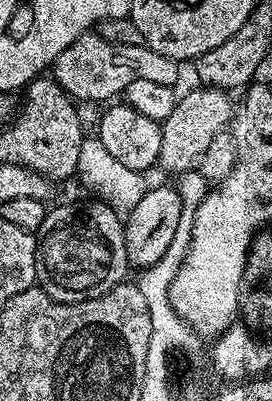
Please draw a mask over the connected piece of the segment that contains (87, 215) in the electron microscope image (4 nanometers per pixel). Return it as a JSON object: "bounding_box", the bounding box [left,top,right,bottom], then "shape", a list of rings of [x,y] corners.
{"bounding_box":[36,204,131,303],"shape":[[[54,204],[37,229],[36,284],[44,293],[51,295],[51,299],[63,303],[95,299],[111,291],[113,284],[126,280],[125,272],[130,272],[131,266],[122,218],[118,210],[108,204],[100,204]]]}

